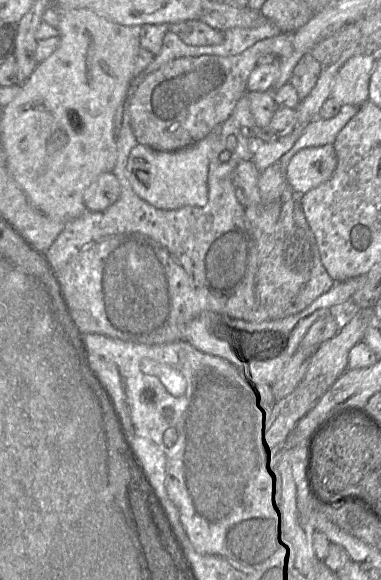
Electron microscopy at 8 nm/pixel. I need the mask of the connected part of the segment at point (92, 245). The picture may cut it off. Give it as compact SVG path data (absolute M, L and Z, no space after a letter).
M266 21L253 29L233 28L225 31L224 40L219 45L191 46L184 43L174 32L169 32L164 36L159 54L142 72L132 78L116 116L117 160L112 173L121 187L118 200L104 211L86 210L80 217L68 221L64 230L43 253L60 285L69 314L82 334L97 333L146 345L167 344L182 339L184 327L204 312L243 316L255 321L280 319L302 312L329 294L338 284L346 282L334 279L323 265L316 238L300 203L300 195L296 195L288 185L285 169L300 151L333 144L340 131L358 113L358 105L343 105L334 118L316 118L310 122L295 145L279 162L260 172L260 201L256 205L244 207L239 202L233 173L241 161L252 161L255 148L265 141L250 137L232 116L218 127L217 141L209 162L206 205L184 206L174 210L158 209L134 192L127 177L130 152L138 145L128 111L129 97L133 96L135 89L146 76L178 58L239 55L258 42L280 34L281 31L273 23Z

